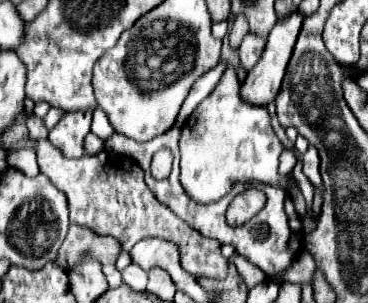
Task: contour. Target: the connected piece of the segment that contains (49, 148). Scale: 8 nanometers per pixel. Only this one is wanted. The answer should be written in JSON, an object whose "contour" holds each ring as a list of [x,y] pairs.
{"contour":[[[41,139],[37,141],[37,163],[39,171],[67,195],[71,223],[89,227],[101,235],[113,235],[121,241],[123,251],[129,251],[137,241],[145,237],[161,237],[173,241],[181,251],[181,265],[189,273],[195,277],[225,279],[227,259],[221,255],[221,243],[203,237],[183,219],[179,219],[167,205],[163,205],[151,193],[151,189],[147,189],[143,169],[139,169],[139,165],[135,165],[135,161],[129,157],[101,151],[99,155],[87,155],[83,159],[65,159],[57,147],[53,147],[47,139]]]}

